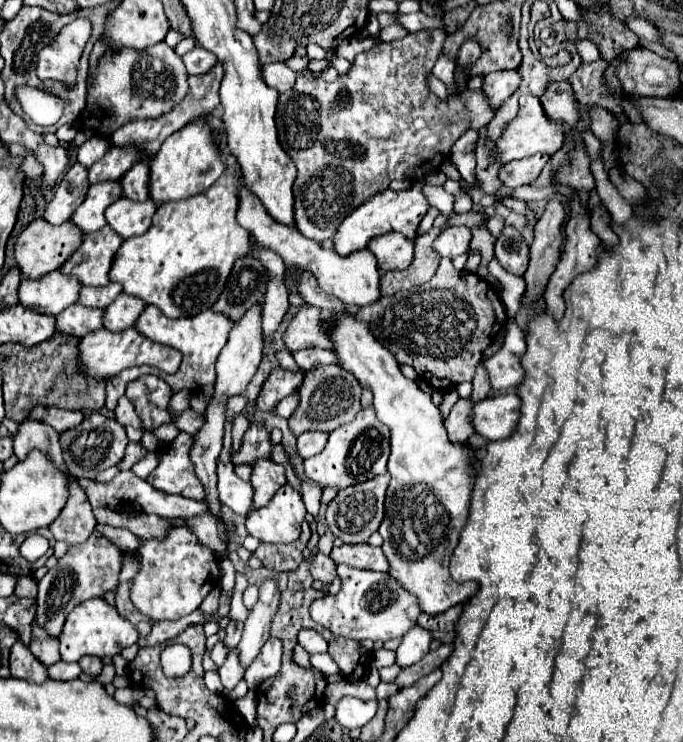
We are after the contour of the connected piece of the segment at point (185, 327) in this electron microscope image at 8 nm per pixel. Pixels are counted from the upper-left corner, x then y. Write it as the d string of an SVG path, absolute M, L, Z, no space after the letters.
M145 307L141 317L135 323L135 329L145 335L151 341L157 341L161 345L169 345L173 349L179 349L183 353L183 363L175 375L165 375L165 383L173 389L173 393L181 389L199 389L203 385L213 385L215 379L215 361L221 353L221 349L227 343L229 331L233 327L233 321L225 319L223 315L215 311L203 311L201 315L195 317L179 317L179 319L169 319L157 311L157 307Z

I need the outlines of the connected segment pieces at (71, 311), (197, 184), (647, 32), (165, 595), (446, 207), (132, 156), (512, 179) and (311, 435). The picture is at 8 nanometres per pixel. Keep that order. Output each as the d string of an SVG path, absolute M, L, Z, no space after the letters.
M79 303L67 307L57 315L55 331L61 335L85 337L89 331L97 331L103 327L103 309L89 309Z
M193 121L181 131L173 133L161 145L159 153L149 161L149 199L161 207L167 201L179 201L207 191L225 173L221 151L213 145L211 129L205 121Z
M629 17L629 19L625 21L625 25L627 25L635 35L661 44L661 38L657 35L657 29L655 29L651 23L647 23L645 19L641 19L641 17Z
M173 527L163 541L143 541L139 553L141 571L133 579L131 601L153 621L171 621L193 613L217 585L217 573L221 575L217 557L207 547L199 545L197 537L187 527Z
M425 185L425 187L423 187L423 193L425 193L425 197L429 199L429 203L439 209L441 215L445 215L445 217L451 217L451 215L453 215L453 195L445 193L443 187Z
M111 145L107 155L87 169L89 183L93 185L93 183L99 183L99 181L117 181L125 171L129 171L129 167L135 161L141 161L141 159L143 157L137 151L133 151L133 147Z
M541 153L521 159L521 161L511 161L501 167L499 179L509 189L515 189L521 185L531 185L539 177L539 173L547 161L549 161L549 157L545 157Z
M309 431L297 437L297 455L301 459L309 459L313 455L317 455L327 443L327 433L321 431Z

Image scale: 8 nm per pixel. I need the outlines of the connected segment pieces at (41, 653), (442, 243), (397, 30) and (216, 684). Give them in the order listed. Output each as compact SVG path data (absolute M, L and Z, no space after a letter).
M33 621L33 641L29 643L29 649L43 665L53 665L59 661L59 647L57 639L53 639L39 623Z
M447 227L433 241L433 251L439 257L453 259L453 257L469 251L469 241L471 241L469 227Z
M389 25L385 29L379 31L379 39L381 41L393 41L393 39L403 39L407 35L407 31L401 25Z
M206 671L204 683L205 686L214 693L220 694L223 691L223 685L217 671Z

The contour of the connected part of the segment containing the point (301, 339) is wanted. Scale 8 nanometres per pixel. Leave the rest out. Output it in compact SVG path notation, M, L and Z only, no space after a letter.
M303 305L289 321L283 333L283 343L291 353L307 347L321 347L321 349L333 347L327 337L327 325L317 315L319 309Z

